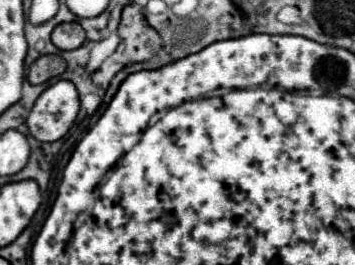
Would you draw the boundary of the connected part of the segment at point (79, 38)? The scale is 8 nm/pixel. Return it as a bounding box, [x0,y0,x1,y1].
[51,21,85,49]

